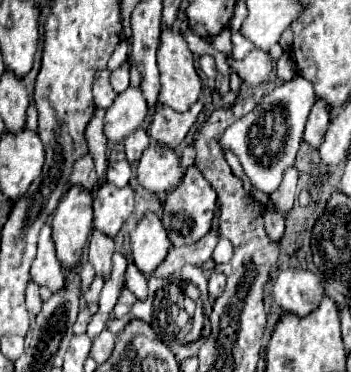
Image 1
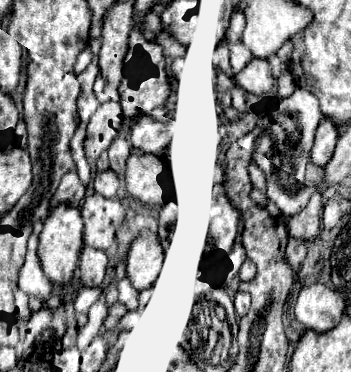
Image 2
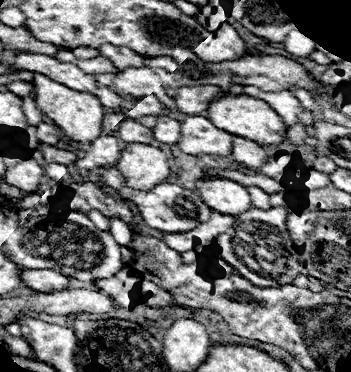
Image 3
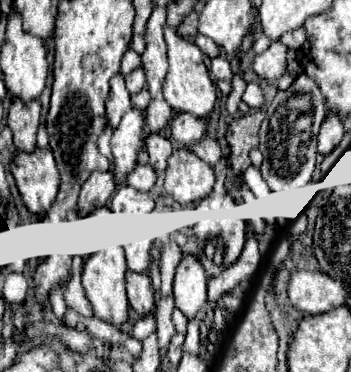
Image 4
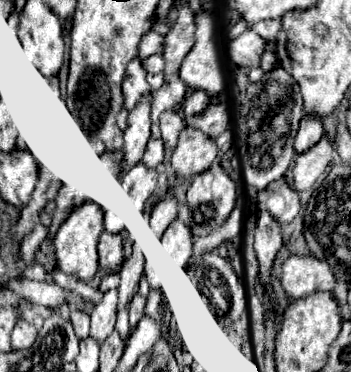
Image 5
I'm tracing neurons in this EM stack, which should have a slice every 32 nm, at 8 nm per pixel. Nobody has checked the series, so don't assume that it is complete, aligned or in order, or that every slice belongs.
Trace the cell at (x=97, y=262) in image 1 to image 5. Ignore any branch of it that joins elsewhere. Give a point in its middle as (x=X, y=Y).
(x=110, y=247)

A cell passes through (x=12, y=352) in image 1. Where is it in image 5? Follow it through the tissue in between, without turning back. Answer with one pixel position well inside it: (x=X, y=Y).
(x=24, y=336)

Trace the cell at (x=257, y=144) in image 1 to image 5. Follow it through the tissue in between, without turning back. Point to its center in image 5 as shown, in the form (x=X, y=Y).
(x=270, y=122)

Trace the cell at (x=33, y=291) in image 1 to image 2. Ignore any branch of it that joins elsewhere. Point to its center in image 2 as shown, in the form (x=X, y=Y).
(x=22, y=301)

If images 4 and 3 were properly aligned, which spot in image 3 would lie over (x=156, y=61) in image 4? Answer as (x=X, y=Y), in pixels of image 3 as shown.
(x=67, y=77)

